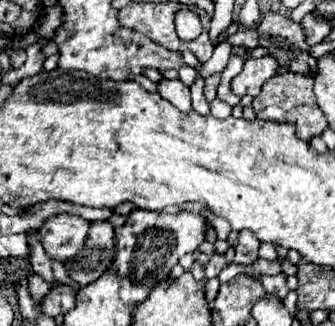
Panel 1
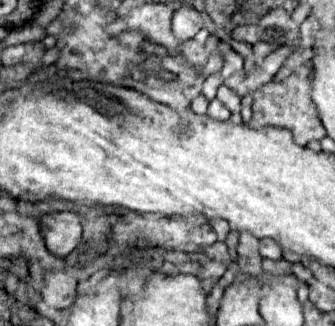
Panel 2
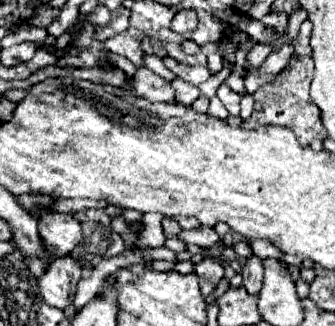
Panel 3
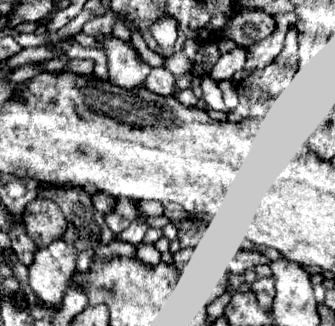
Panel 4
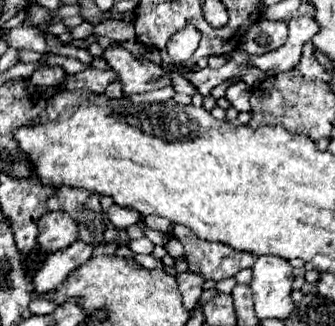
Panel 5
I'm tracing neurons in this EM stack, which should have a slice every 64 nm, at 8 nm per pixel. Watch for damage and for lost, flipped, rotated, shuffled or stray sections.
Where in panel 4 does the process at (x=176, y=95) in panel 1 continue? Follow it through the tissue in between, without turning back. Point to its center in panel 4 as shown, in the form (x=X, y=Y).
(x=125, y=67)

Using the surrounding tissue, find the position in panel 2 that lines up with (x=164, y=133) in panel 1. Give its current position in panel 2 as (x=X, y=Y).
(x=163, y=140)

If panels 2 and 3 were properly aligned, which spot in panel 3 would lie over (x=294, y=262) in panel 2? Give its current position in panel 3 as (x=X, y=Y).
(x=294, y=262)

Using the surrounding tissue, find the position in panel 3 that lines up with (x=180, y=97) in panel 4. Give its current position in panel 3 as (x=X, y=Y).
(x=196, y=105)

